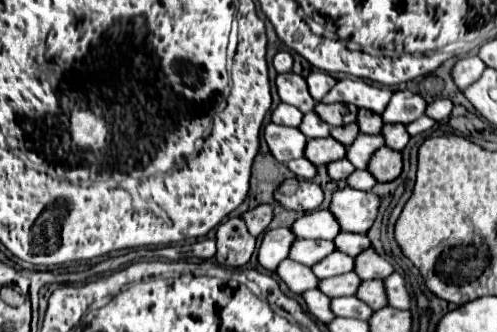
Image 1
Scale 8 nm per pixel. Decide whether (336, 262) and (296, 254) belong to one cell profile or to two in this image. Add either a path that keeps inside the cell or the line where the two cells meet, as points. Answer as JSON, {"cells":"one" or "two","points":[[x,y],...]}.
{"cells":"two","points":[[312,267],[313,265],[316,265],[316,262],[322,261],[325,257],[327,257],[328,254],[331,254],[333,253],[333,251],[336,250]]}

